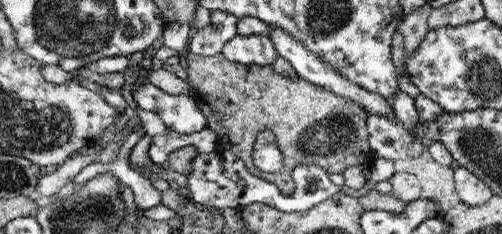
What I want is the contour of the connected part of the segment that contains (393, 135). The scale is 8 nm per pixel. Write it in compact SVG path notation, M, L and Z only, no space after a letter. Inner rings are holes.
M368 115L366 130L371 155L385 159L417 159L425 145L417 142L401 123L391 123L387 117Z

